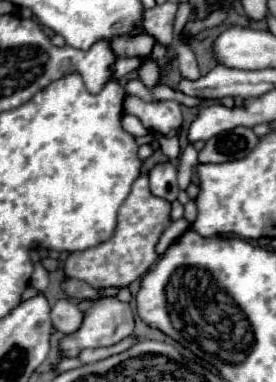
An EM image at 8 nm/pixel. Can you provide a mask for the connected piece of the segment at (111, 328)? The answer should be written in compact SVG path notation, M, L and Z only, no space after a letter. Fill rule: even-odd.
M103 297L85 311L81 327L59 341L59 349L65 357L77 357L83 349L109 347L131 333L133 313L129 303L123 303L117 297Z

